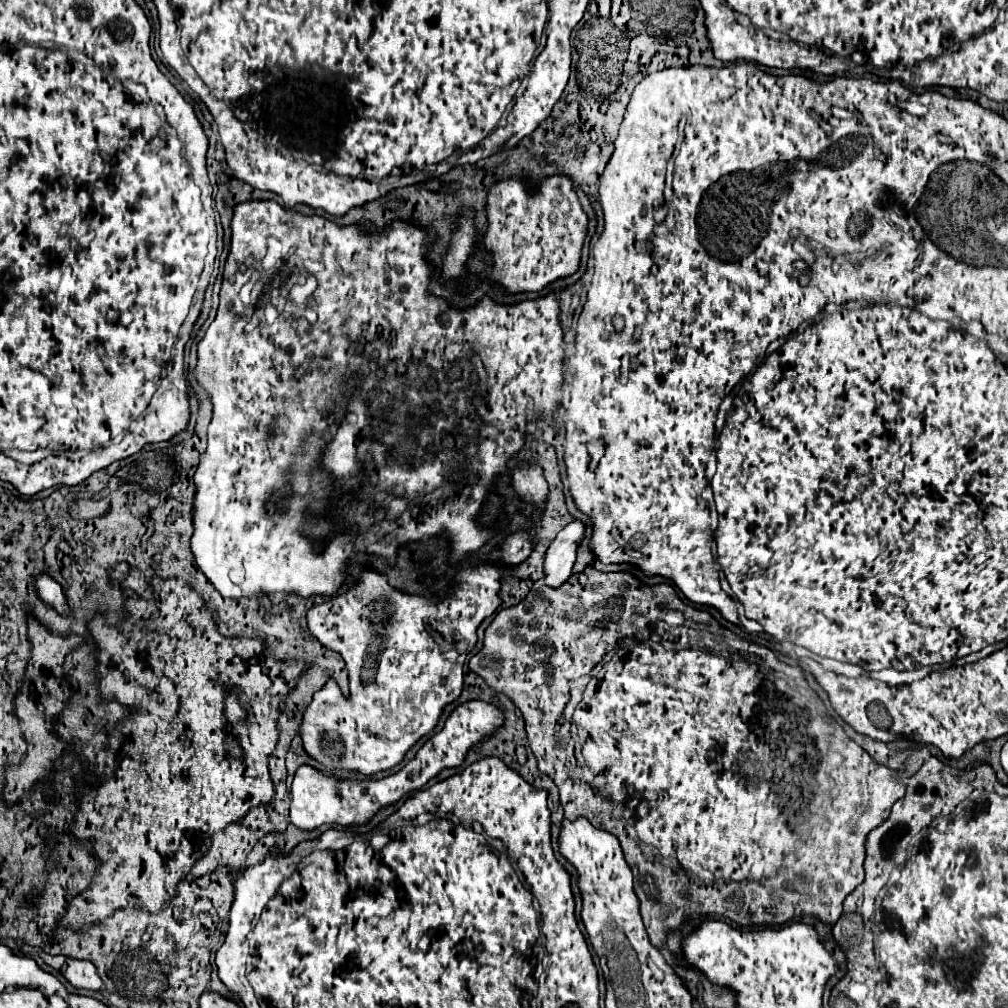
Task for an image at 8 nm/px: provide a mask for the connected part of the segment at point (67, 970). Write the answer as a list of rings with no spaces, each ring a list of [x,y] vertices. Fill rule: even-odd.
[[[31,948],[31,950],[35,950],[43,958],[45,964],[59,970],[65,976],[65,980],[71,982],[75,988],[99,990],[103,986],[95,964],[91,964],[89,960],[77,960],[77,958],[71,958],[71,956],[67,956],[67,958],[65,956],[51,956],[51,954],[45,954],[39,948]]]

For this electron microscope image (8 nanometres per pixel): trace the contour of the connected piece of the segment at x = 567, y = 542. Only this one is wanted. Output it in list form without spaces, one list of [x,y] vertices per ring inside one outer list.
[[[573,520],[567,524],[557,538],[549,544],[547,556],[545,556],[545,580],[547,586],[557,588],[561,582],[565,582],[573,570],[579,544],[585,538],[585,524],[581,520]]]

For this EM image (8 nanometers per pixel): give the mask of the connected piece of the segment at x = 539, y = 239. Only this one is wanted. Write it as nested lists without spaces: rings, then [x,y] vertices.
[[[551,176],[541,180],[539,192],[529,196],[525,190],[525,182],[517,178],[509,178],[505,182],[497,182],[493,190],[489,190],[489,230],[485,236],[487,250],[493,252],[495,268],[493,280],[501,282],[509,292],[539,292],[549,282],[569,276],[579,268],[581,246],[587,232],[587,214],[583,212],[577,194],[573,190],[573,182],[567,176]]]

